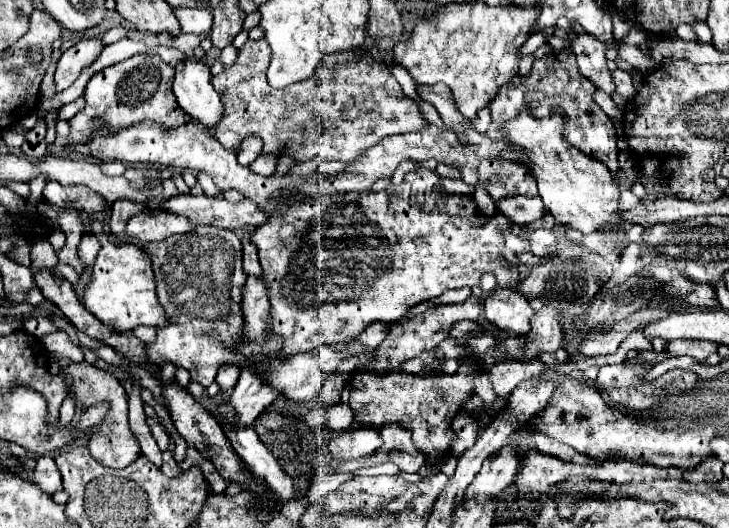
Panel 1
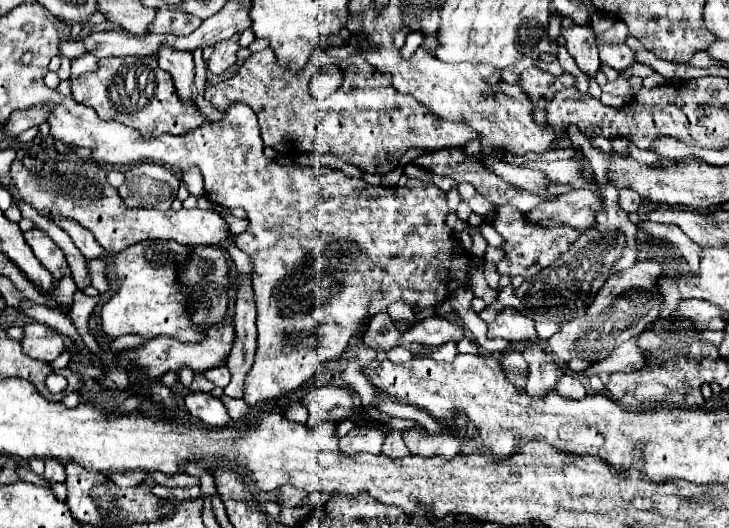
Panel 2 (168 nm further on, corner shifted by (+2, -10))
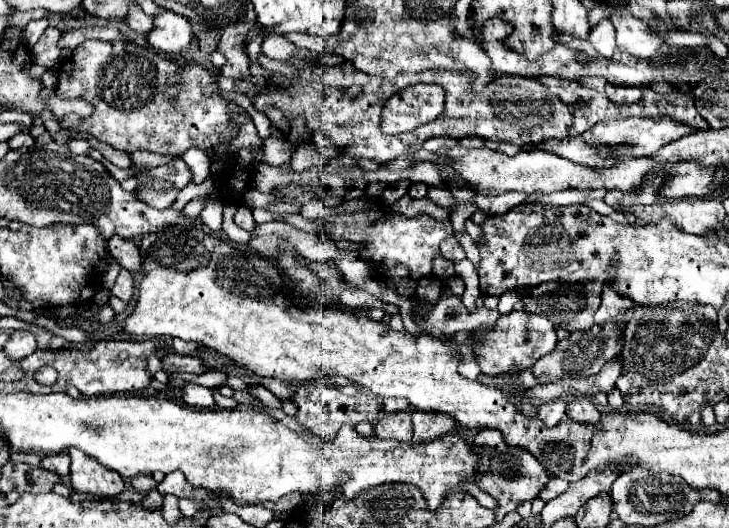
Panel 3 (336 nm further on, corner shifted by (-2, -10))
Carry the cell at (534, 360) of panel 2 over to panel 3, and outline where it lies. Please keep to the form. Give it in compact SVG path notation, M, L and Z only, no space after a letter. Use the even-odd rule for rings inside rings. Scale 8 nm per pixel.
M563 399L551 401L547 405L539 405L539 419L549 427L559 425L559 419L563 419L563 415L567 415L567 403Z

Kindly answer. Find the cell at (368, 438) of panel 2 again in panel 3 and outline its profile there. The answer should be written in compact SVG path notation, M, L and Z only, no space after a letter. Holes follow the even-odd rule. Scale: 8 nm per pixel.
M391 413L375 423L375 437L397 443L411 441L411 413Z

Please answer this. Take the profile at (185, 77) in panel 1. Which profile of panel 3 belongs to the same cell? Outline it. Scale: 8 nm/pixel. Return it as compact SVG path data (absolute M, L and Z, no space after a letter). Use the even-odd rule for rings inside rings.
M161 9L155 15L155 27L153 27L153 31L149 31L147 41L157 51L163 51L169 55L179 55L189 47L191 37L193 37L191 23L185 17L173 13L173 11Z

